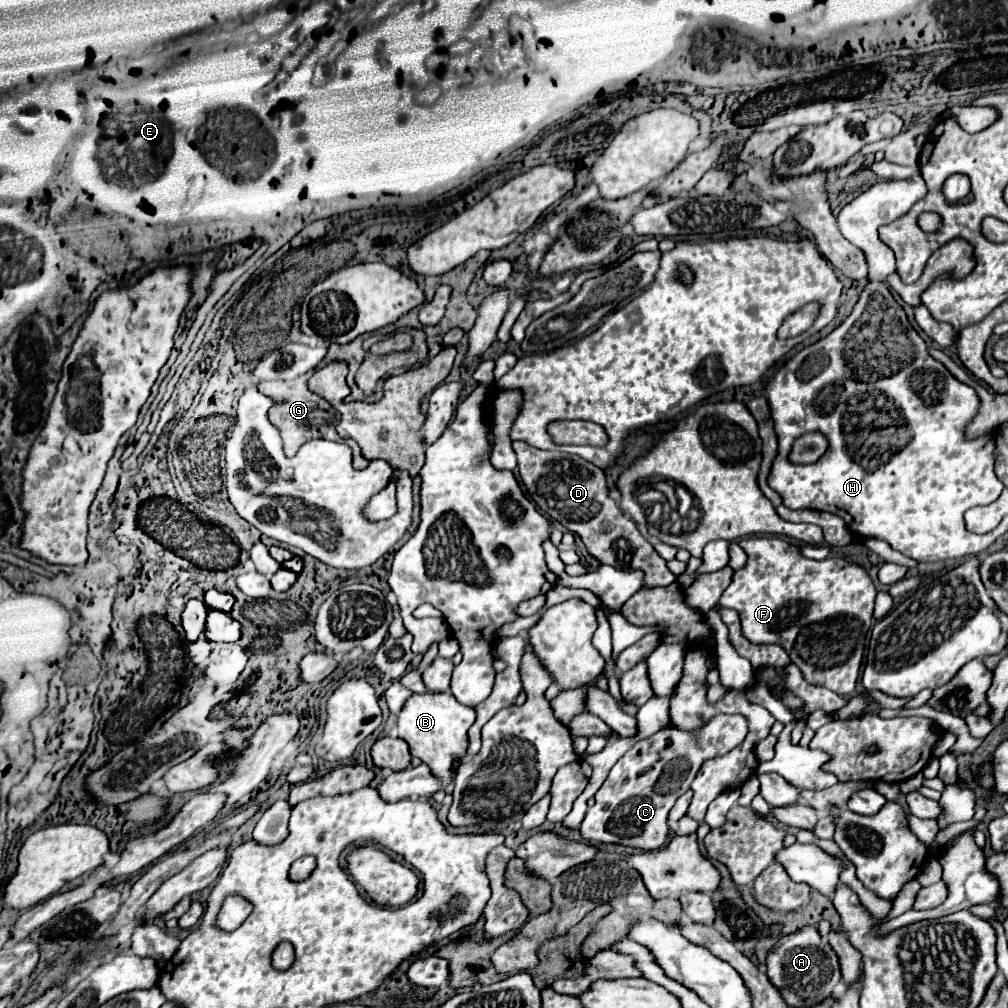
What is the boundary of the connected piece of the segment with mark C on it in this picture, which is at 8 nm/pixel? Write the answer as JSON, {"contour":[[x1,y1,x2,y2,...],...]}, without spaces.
{"contour":[[718,714,714,716,702,730,696,732,686,732,680,728,662,728,660,732,652,734,650,738,644,738,636,742,610,770,608,778,596,792,596,802,592,808,588,808,586,818,580,826,582,840,588,844,618,844,618,846,632,846,638,850,658,850,666,844,668,838,668,812,672,810,676,798,684,794,694,776,698,774,700,766,704,760,714,758,714,756,724,756,730,752,734,746,738,746,748,734,748,720,742,714]]}

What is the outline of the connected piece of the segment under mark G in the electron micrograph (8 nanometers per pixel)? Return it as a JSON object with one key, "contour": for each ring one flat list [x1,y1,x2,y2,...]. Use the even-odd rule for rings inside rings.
{"contour":[[312,372,298,376,296,380,290,380,290,382,276,380,276,382,268,382,268,384,258,384,258,390,274,400,274,406,270,408,270,420,280,428,286,456,294,456,298,452,298,448,306,440,312,440,312,438,327,438,327,440,346,444,347,439,340,438,336,432,337,424,334,420,336,416,332,414,330,404,322,396,316,396,314,392,310,392,310,388,308,388,310,376,312,376],[322,418,326,418,326,422,322,422]]}

